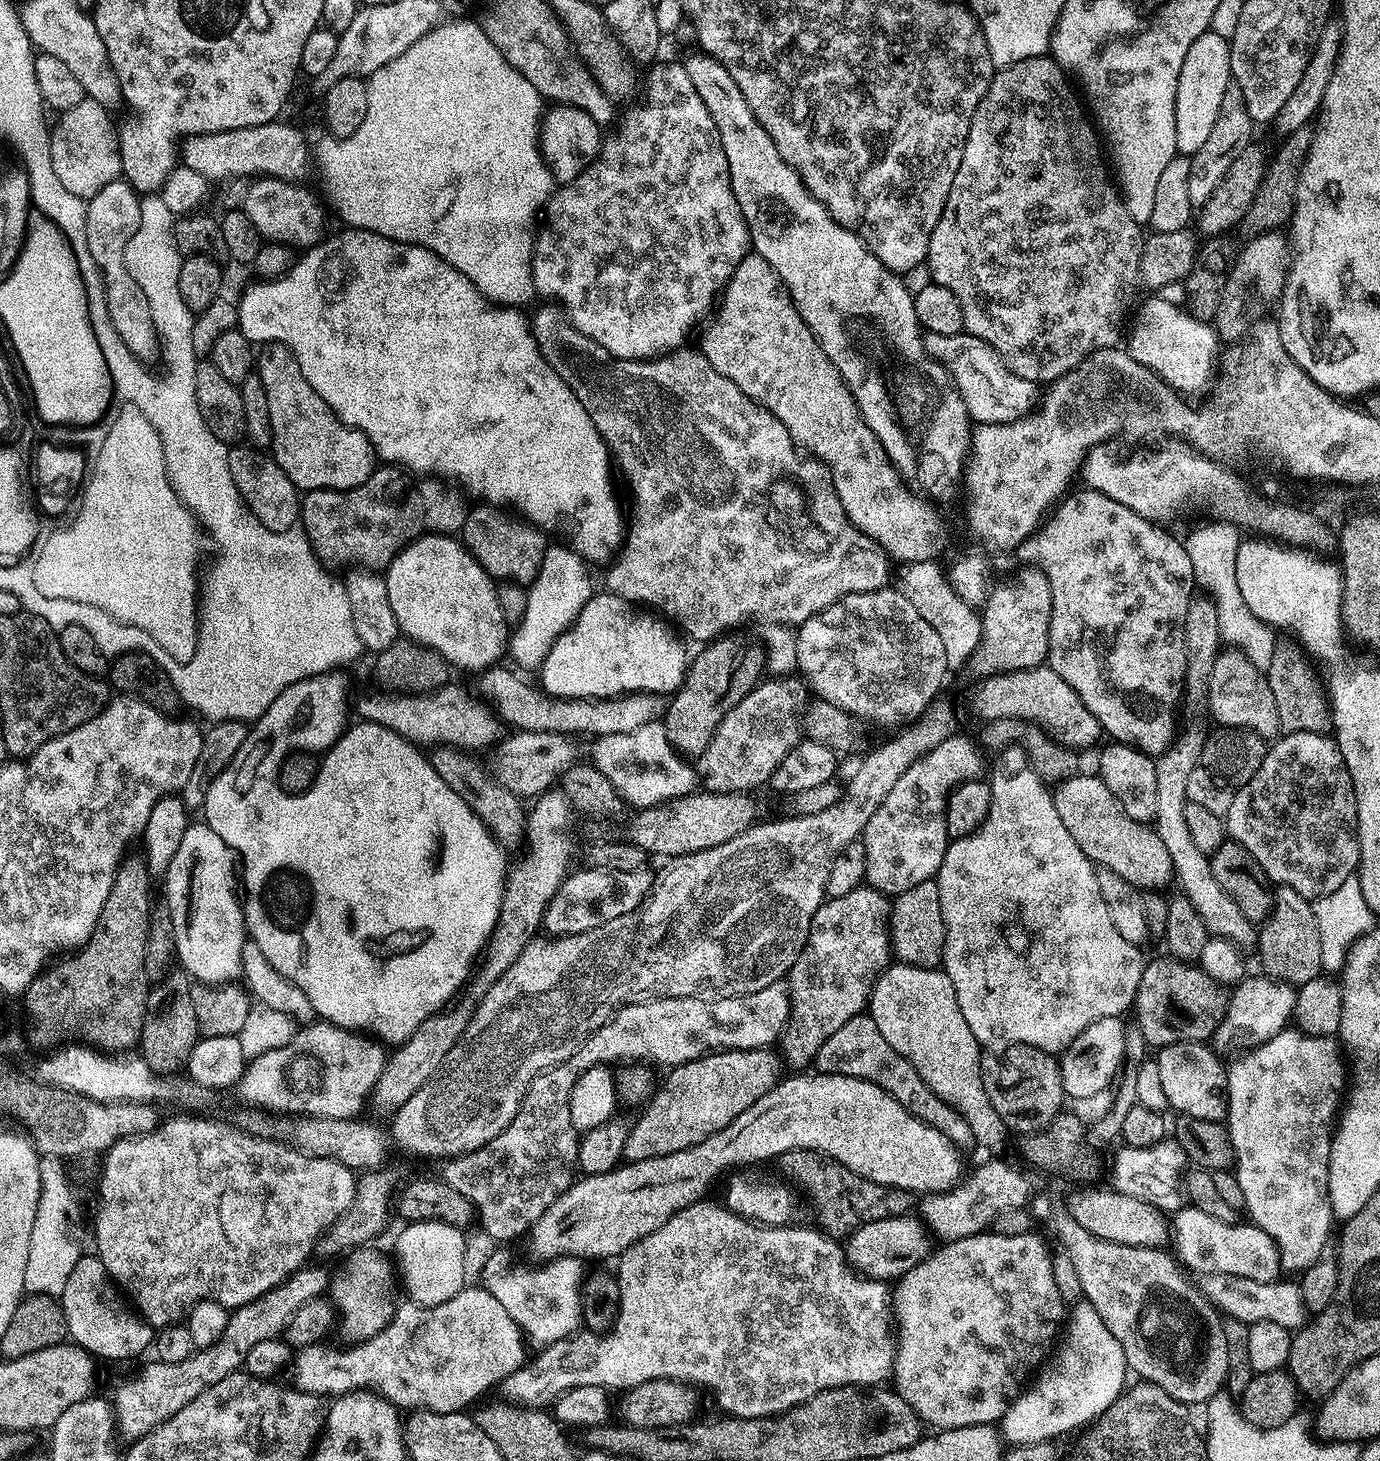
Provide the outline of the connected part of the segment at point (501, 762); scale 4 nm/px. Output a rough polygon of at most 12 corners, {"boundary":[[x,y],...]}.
{"boundary":[[512,732],[494,776],[521,798],[549,791],[585,756],[565,732]]}

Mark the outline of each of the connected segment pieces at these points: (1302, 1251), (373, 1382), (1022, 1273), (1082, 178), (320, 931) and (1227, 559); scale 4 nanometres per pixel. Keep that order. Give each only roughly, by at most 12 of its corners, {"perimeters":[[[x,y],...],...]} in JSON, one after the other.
{"perimeters":[[[1330,1036],[1227,1065],[1247,1219],[1299,1273],[1329,1247],[1346,1096]],[[487,1287],[299,1349],[295,1387],[463,1412],[523,1368]],[[989,1230],[895,1285],[894,1388],[996,1424],[1066,1308],[1043,1238]],[[1069,73],[993,75],[930,234],[1044,386],[1117,347],[1146,239]],[[258,730],[202,820],[321,1021],[399,1046],[473,975],[505,853],[417,745]],[[1233,521],[1196,529],[1184,545],[1196,584],[1214,600],[1221,641],[1265,674],[1275,631],[1237,584]]]}

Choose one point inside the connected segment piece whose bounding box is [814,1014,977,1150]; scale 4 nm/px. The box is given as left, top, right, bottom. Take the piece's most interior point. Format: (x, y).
(856, 1049)

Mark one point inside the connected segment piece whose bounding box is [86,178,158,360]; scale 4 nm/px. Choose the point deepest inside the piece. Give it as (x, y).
(113, 217)

